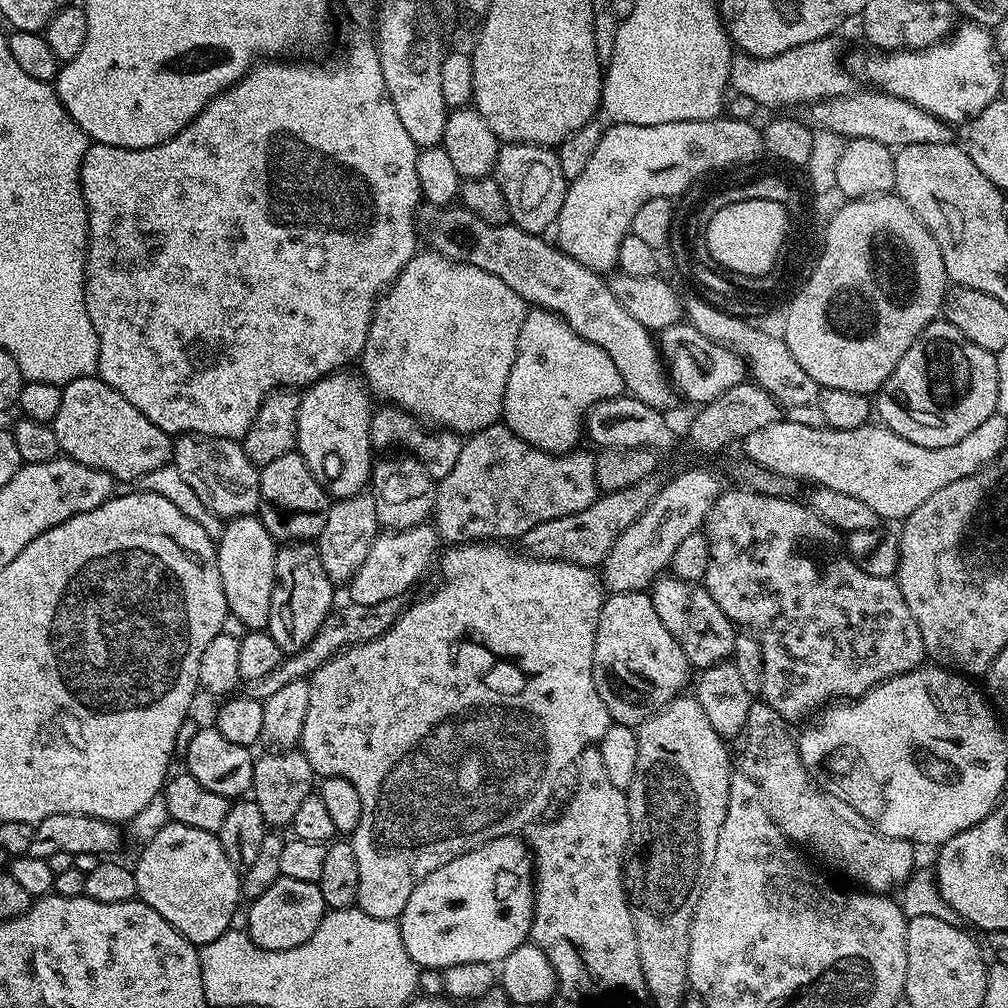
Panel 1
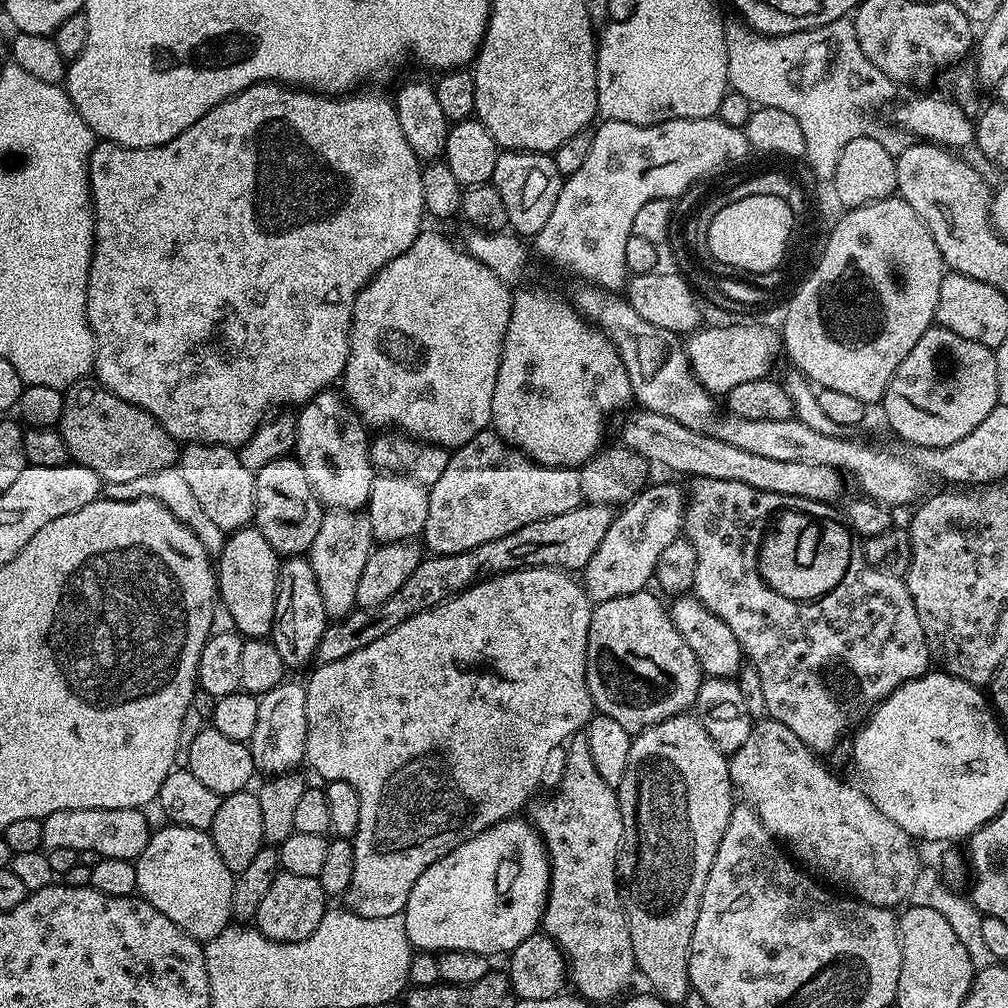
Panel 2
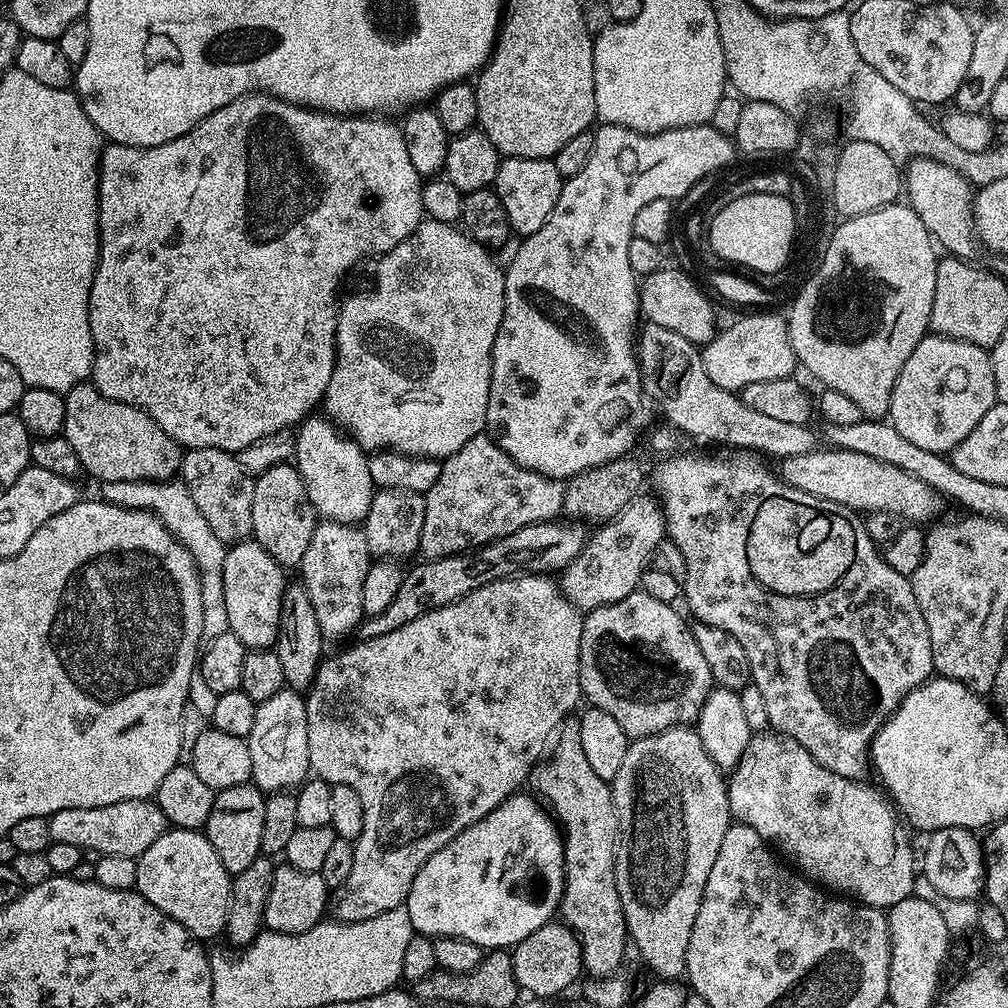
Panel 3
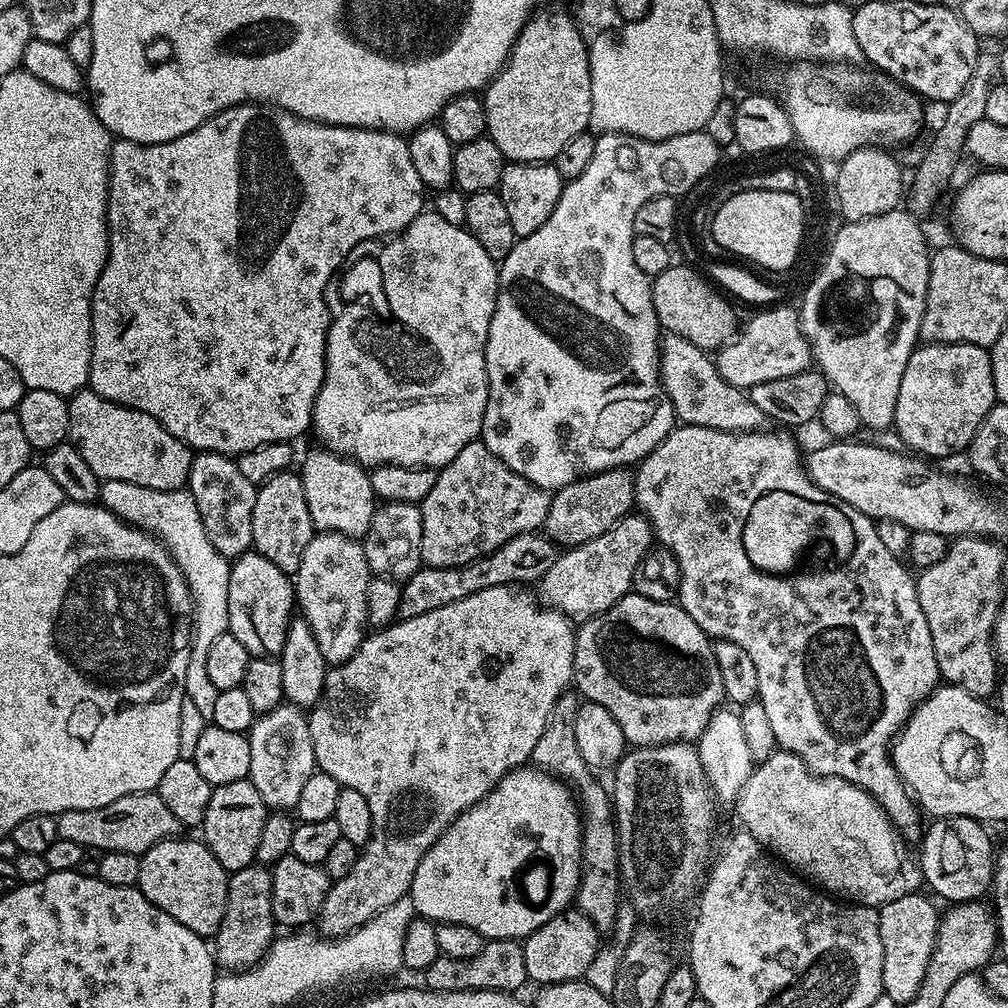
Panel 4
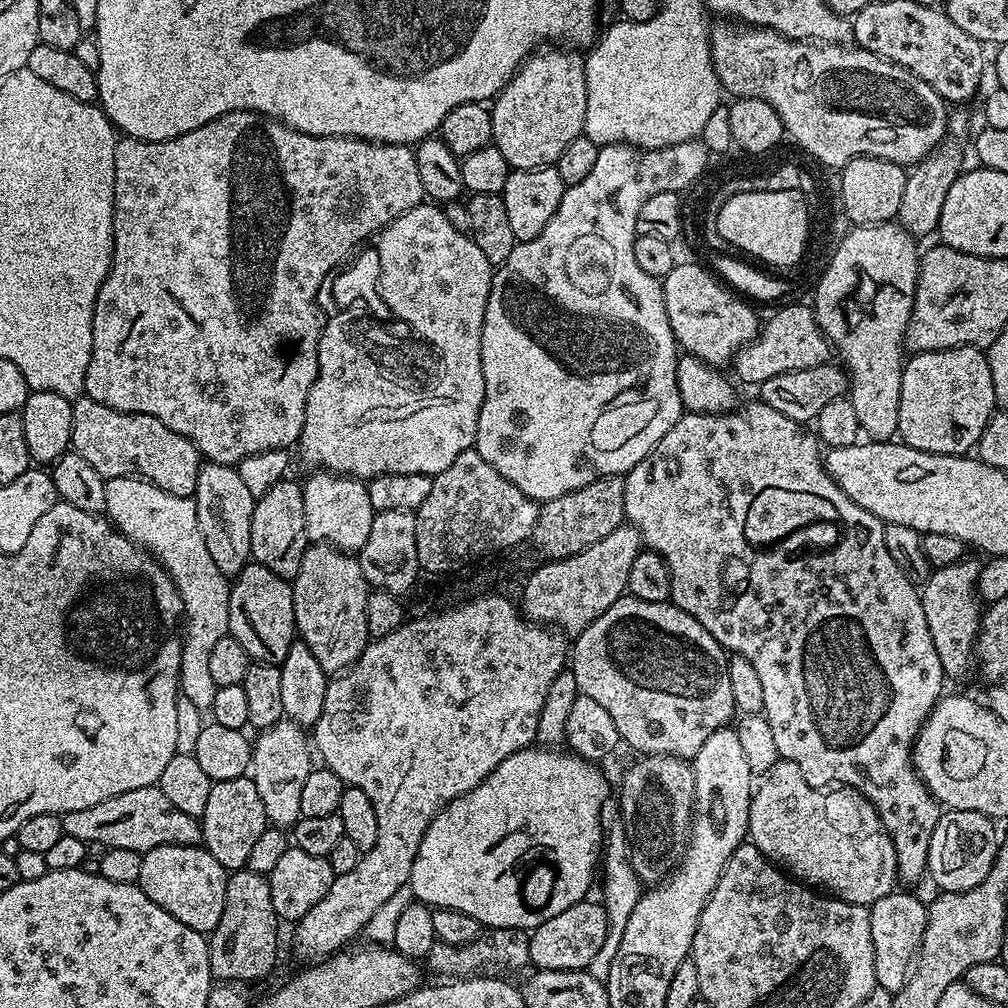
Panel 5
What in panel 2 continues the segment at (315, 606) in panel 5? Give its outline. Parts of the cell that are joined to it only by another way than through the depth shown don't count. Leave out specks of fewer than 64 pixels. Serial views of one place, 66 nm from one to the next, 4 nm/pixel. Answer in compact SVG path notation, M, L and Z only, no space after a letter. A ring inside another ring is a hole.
M341 508L325 511L322 526L318 526L318 535L308 549L306 558L312 563L314 578L322 594L322 606L329 617L345 616L357 607L358 578L362 576L366 558L370 558L373 547L374 537L367 511L351 512Z

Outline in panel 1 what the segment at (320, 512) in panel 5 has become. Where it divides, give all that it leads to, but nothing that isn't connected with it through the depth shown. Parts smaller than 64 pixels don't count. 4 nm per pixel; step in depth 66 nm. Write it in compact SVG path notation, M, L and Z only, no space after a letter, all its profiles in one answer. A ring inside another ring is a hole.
M337 370L315 380L303 389L296 411L296 448L306 466L310 466L310 474L332 498L355 495L362 484L369 483L372 474L370 422L374 400L365 381L356 376L351 376L348 370Z

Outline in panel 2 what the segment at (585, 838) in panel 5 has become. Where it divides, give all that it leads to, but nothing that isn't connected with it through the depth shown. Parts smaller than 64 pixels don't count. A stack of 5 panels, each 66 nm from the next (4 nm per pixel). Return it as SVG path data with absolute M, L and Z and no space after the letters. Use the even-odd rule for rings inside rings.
M520 819L503 820L486 830L482 830L482 834L471 836L466 842L462 842L462 846L450 850L450 854L438 858L438 862L434 862L434 866L427 868L422 874L422 878L418 878L418 882L414 882L414 890L410 890L410 898L402 913L406 922L408 941L412 943L413 949L433 954L462 950L463 952L477 952L492 958L495 957L495 952L512 953L520 943L525 942L526 938L530 938L531 935L538 932L544 918L544 908L548 904L548 883L552 880L552 867L548 864L548 851L543 838L536 831L536 825L527 819L524 819L525 821Z

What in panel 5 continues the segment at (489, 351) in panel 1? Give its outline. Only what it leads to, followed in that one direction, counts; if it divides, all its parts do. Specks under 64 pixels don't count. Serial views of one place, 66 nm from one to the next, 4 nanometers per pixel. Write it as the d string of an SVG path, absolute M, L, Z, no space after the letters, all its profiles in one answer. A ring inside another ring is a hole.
M444 224L444 242L434 244L432 250L434 250L436 258L422 258L420 264L414 262L410 266L410 274L402 274L402 270L388 268L388 272L384 274L384 294L388 296L388 303L392 304L392 308L396 308L396 312L400 312L400 316L404 316L408 323L416 324L416 332L420 332L420 336L428 336L428 340L436 340L436 344L432 344L432 348L428 348L428 344L424 344L424 352L420 352L420 364L393 364L393 368L408 368L408 372L404 372L404 376L408 376L408 380L424 380L424 376L428 376L428 380L432 380L432 372L436 372L436 380L440 380L440 384L436 384L436 388L432 388L432 392L424 392L424 388L420 388L416 392L416 396L408 396L408 392L396 392L396 384L388 384L388 380L384 380L384 372L376 372L376 368L372 368L372 372L368 372L368 368L356 368L356 372L344 372L344 368L332 368L332 364L323 364L320 373L316 376L314 386L306 398L306 418L298 441L301 458L306 463L313 464L311 466L313 469L335 472L341 476L354 476L365 482L382 474L426 474L434 477L442 470L446 470L446 466L450 466L454 462L454 458L458 458L458 454L462 454L466 449L475 445L478 414L482 410L484 401L481 362L482 322L485 321L486 302L489 300L494 266L469 235L460 231L452 232L446 224Z

